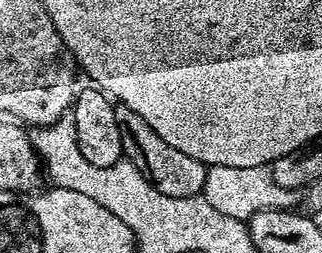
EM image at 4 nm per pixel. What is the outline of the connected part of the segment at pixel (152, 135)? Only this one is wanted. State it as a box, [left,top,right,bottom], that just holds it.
[114,105,208,198]

